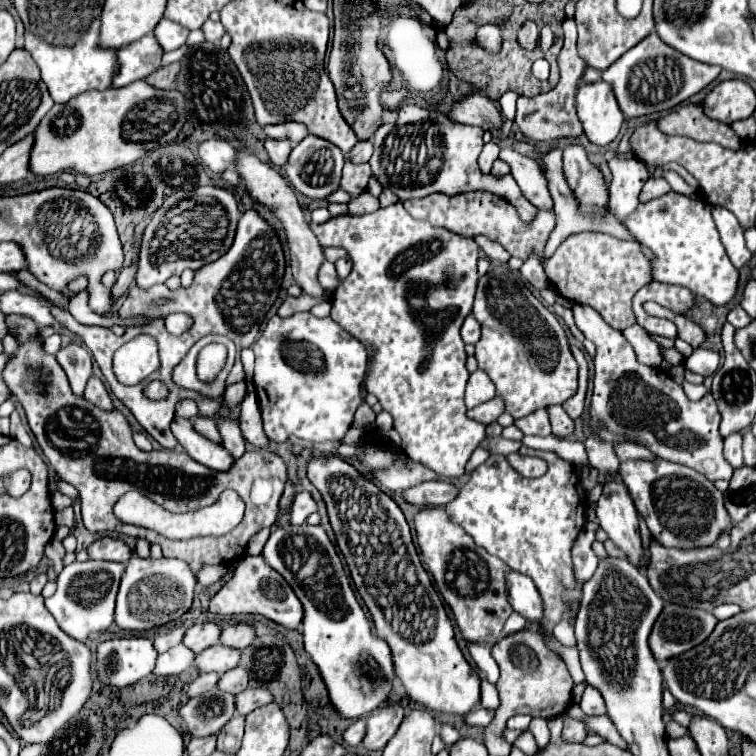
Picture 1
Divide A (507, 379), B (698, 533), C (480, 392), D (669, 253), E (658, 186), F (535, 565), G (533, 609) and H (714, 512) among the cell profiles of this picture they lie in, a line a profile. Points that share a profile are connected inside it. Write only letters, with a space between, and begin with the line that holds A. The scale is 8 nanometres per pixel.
A
B H
C
D
E
F
G

